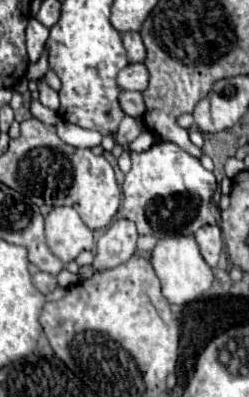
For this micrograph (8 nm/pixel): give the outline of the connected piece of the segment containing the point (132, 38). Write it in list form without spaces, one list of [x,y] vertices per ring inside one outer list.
[[[125,32],[123,34],[123,46],[127,50],[129,62],[143,62],[145,60],[145,46],[139,36],[139,32]]]

